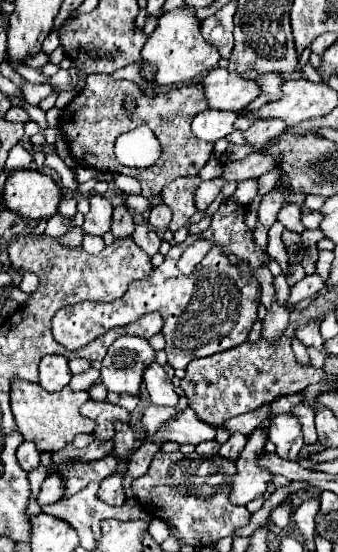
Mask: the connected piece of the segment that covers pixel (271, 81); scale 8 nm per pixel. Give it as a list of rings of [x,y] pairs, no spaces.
[[[262,74],[260,78],[256,78],[256,84],[258,84],[258,88],[260,88],[260,96],[258,96],[254,102],[250,102],[250,106],[246,106],[246,108],[248,108],[250,112],[256,112],[260,106],[278,100],[280,94],[282,94],[282,90],[280,90],[280,84],[282,84],[282,82],[284,82],[284,80],[282,80],[278,74]]]

